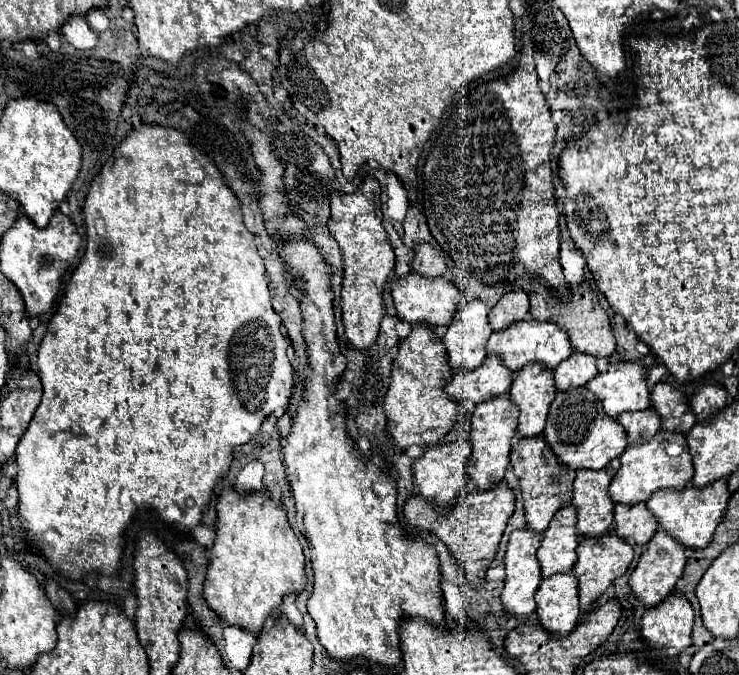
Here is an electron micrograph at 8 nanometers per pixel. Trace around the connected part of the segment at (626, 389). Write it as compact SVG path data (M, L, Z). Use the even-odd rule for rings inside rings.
M611 360L609 368L589 380L587 388L599 396L605 412L613 418L627 410L647 410L651 406L643 360Z

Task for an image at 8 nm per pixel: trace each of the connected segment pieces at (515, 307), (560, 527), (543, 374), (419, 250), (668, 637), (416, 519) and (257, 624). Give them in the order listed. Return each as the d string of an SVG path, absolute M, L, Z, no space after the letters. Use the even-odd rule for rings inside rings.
M515 288L501 296L501 300L489 310L489 324L495 332L519 322L531 318L529 314L529 298L521 288Z
M567 502L557 510L549 528L543 532L543 542L537 550L537 558L545 578L559 572L569 572L577 562L575 548L579 544L579 534L575 530L575 524L577 508Z
M527 364L521 372L515 372L509 396L519 406L519 426L521 438L539 436L545 430L547 410L555 398L555 378L553 370L541 364Z
M421 242L415 246L415 258L411 262L411 268L423 276L433 276L433 278L443 276L447 270L443 256L427 242Z
M669 594L669 598L665 598L663 602L659 602L653 608L647 608L641 620L641 634L643 638L651 644L651 648L667 658L675 658L679 656L681 650L685 650L687 646L691 646L691 628L693 628L693 608L689 604L689 600L683 594Z
M499 482L491 490L469 490L461 492L455 500L455 504L439 514L439 508L433 508L431 502L427 502L423 496L413 494L405 502L405 520L419 528L419 530L429 530L439 536L439 540L455 554L455 558L465 566L467 580L471 586L483 586L485 582L485 572L491 566L501 536L505 532L507 520L515 510L515 494L507 486L507 482Z
M225 486L217 498L215 534L203 596L223 620L259 634L283 596L299 594L305 586L305 558L287 522L287 510L265 490L239 494L233 486Z

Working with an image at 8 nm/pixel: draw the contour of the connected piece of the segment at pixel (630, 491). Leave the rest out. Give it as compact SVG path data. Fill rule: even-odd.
M659 430L651 438L635 440L621 454L619 462L621 462L621 468L617 470L609 486L609 496L613 498L613 502L621 502L621 504L647 502L655 490L687 488L691 486L691 480L693 480L693 460L689 454L686 437L679 432Z

